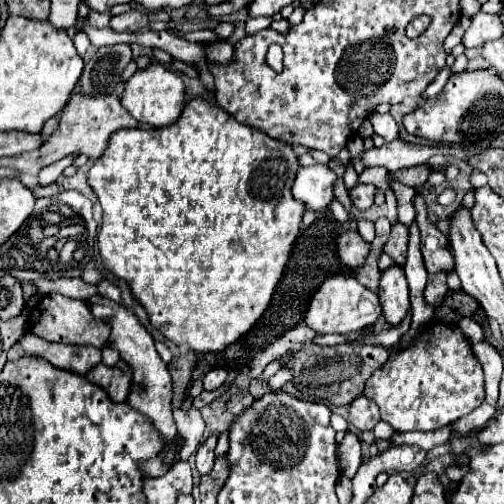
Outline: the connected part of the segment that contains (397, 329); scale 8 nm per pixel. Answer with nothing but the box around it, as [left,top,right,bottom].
[354,313,411,348]

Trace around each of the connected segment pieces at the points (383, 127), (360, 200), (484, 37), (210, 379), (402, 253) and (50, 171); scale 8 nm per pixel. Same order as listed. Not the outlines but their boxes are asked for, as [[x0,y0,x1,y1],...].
[[369,112,400,142],[348,183,376,211],[462,11,502,49],[204,369,228,391],[384,223,408,267],[40,153,78,185]]

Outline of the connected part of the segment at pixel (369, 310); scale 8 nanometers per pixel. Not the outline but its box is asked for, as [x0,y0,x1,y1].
[306,275,382,333]

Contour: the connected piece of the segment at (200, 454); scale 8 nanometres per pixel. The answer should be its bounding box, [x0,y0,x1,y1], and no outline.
[196,435,216,475]

